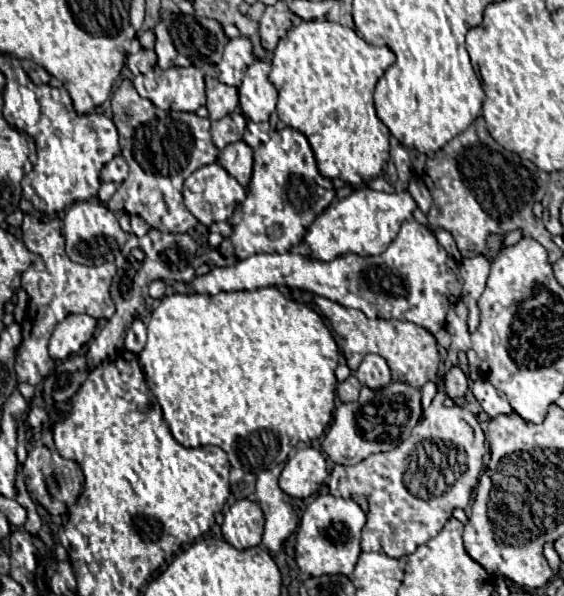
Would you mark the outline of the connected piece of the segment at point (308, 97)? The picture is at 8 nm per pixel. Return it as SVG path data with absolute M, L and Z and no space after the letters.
M300 21L278 41L270 71L270 81L278 89L278 117L284 125L306 135L324 177L338 177L350 185L362 185L382 173L388 161L390 131L376 115L374 87L392 63L394 53L388 47L370 45L354 29L330 21Z

